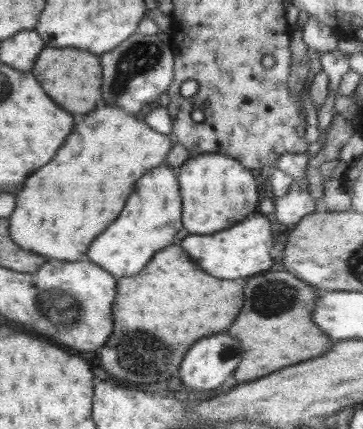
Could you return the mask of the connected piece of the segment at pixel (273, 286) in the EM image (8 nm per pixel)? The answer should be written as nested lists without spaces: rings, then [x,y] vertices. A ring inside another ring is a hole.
[[[271,271],[259,273],[253,277],[247,278],[243,281],[244,305],[237,315],[237,318],[229,328],[229,334],[238,338],[245,354],[243,354],[243,361],[239,367],[235,369],[232,374],[237,382],[248,383],[263,376],[267,376],[273,372],[291,366],[291,364],[300,364],[305,360],[321,356],[334,346],[329,336],[321,331],[315,323],[312,323],[311,316],[313,308],[317,304],[317,296],[321,290],[313,288],[311,284],[304,280],[293,276],[293,274],[285,271]]]

